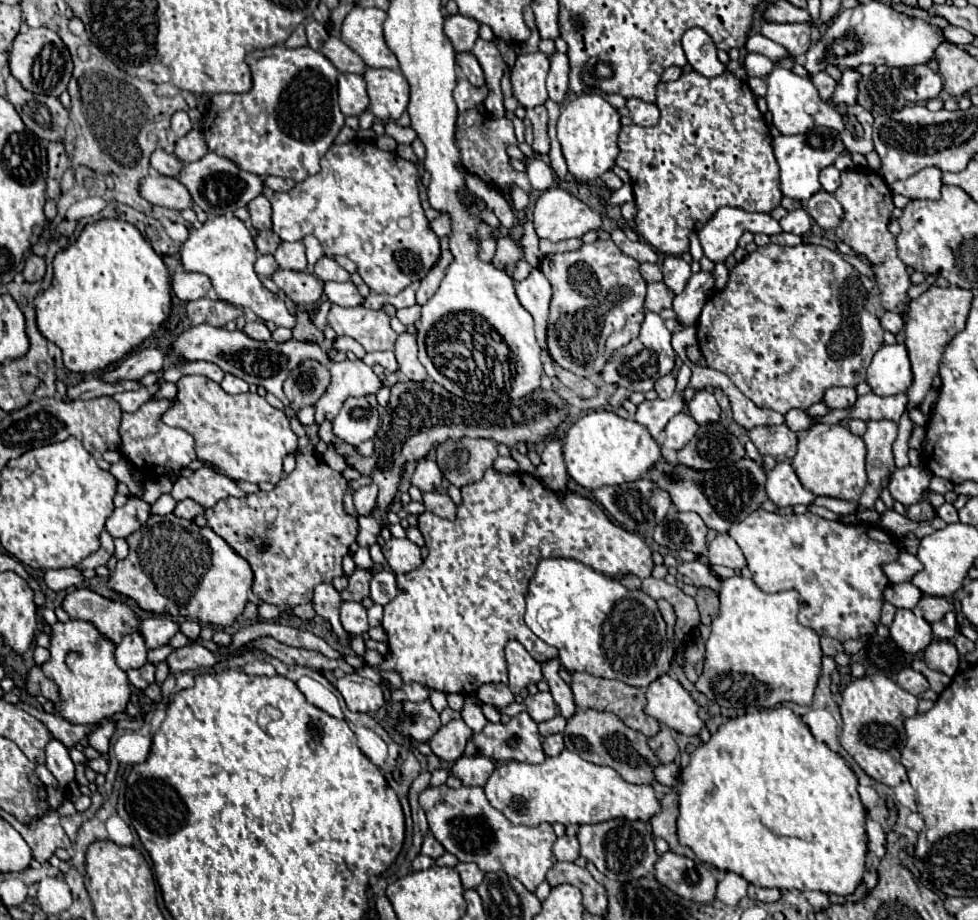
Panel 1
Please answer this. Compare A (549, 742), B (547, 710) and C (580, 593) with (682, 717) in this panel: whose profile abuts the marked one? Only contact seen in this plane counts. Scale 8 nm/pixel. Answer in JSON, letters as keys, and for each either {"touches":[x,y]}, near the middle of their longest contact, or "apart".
{"A":"apart","B":"apart","C":{"touches":[657,678]}}

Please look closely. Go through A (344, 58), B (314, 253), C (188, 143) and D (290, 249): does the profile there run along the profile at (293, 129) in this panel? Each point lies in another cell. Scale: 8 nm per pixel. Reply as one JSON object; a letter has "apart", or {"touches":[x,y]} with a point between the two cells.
{"A":{"touches":[329,60]},"B":"apart","C":{"touches":[205,139]},"D":"apart"}

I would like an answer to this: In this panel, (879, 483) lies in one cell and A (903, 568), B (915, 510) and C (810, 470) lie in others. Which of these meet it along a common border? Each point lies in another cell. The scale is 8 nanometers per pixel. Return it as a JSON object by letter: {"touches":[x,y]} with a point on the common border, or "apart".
{"A":"apart","B":"apart","C":{"touches":[865,466]}}

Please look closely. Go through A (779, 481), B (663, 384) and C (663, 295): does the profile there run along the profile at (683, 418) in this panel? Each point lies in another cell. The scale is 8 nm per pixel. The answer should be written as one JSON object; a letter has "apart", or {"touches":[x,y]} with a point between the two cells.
{"A":"apart","B":"apart","C":"apart"}

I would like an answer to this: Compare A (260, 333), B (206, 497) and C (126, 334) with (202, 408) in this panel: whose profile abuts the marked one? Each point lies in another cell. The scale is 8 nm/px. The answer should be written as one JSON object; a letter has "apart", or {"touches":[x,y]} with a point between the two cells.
{"A":"apart","B":{"touches":[223,474]},"C":"apart"}

